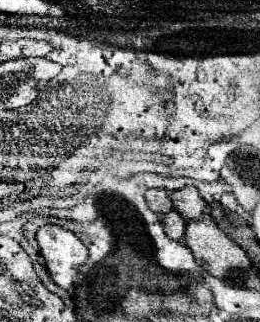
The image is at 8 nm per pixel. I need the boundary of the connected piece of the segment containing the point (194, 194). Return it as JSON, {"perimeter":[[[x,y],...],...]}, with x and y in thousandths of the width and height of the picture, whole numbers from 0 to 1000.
{"perimeter":[[[712,578],[712,584],[665,590],[658,615],[665,615],[665,646],[712,683],[750,683],[796,652],[796,627],[773,615],[773,602],[750,578]]]}

